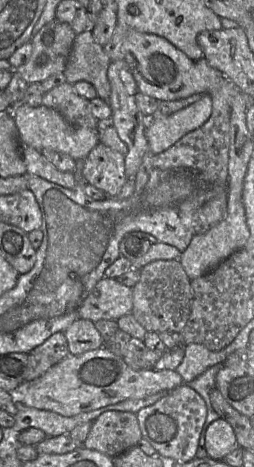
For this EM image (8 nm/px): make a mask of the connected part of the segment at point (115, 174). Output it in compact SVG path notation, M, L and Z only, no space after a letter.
M99 142L84 159L82 176L86 184L115 197L126 182L125 155Z

